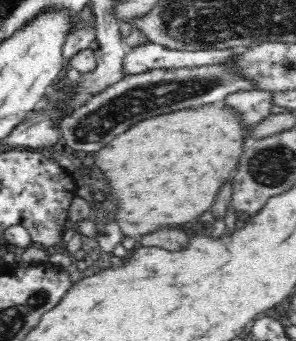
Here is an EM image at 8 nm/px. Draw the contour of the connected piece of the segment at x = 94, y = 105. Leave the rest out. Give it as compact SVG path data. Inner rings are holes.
M233 63L209 65L202 73L198 67L180 67L180 69L153 69L147 73L128 75L94 94L85 104L76 108L72 113L62 118L59 123L60 135L68 147L76 151L87 152L92 155L104 145L108 145L114 135L128 131L134 123L186 109L186 107L200 107L208 103L222 103L228 93L258 89L256 82L246 80Z

